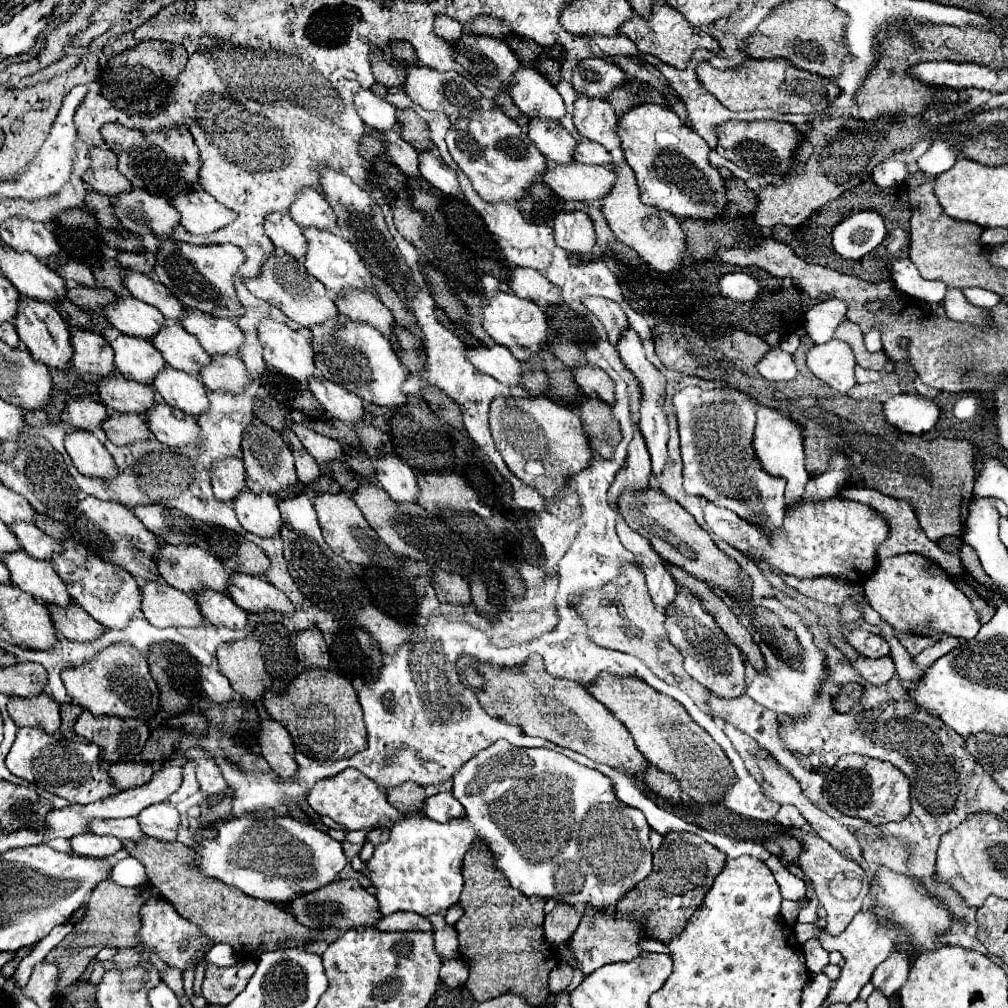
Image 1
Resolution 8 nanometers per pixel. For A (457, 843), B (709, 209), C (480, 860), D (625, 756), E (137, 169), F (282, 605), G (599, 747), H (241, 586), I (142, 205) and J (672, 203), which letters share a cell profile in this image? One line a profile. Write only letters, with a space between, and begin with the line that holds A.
A
B J
C
D G
E
F H
I

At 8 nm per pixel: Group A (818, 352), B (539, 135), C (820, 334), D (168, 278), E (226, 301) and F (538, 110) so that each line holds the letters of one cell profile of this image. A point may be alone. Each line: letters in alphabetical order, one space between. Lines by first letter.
A
B
C
D E
F

